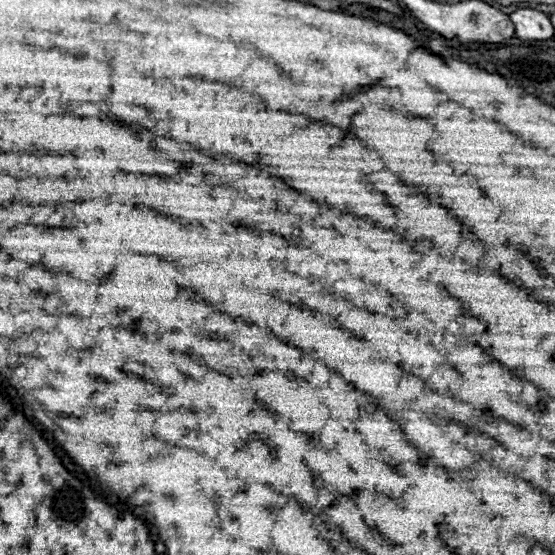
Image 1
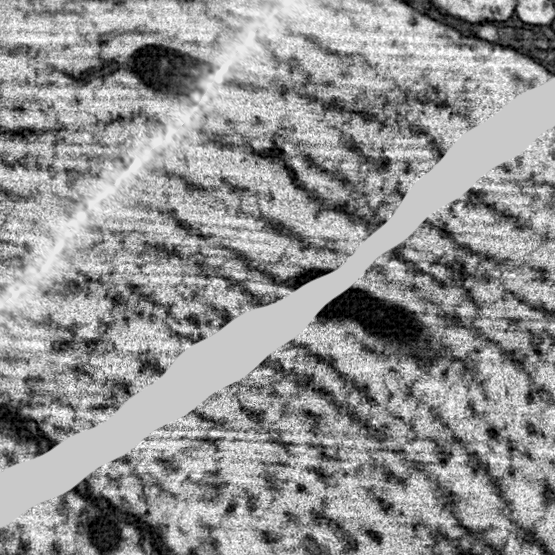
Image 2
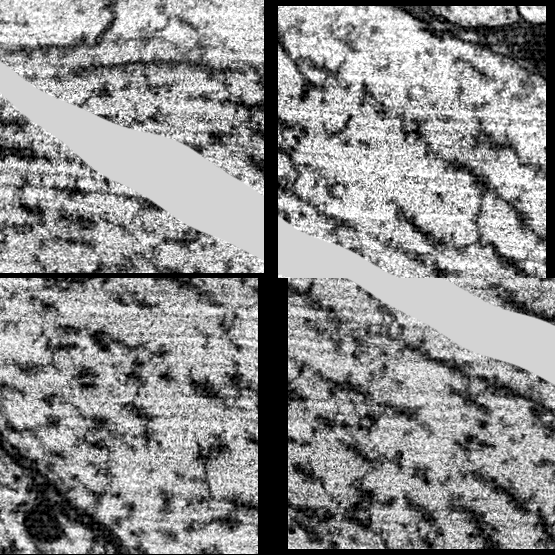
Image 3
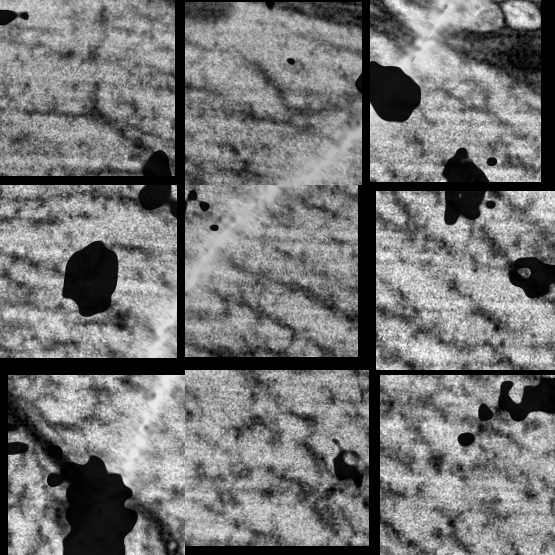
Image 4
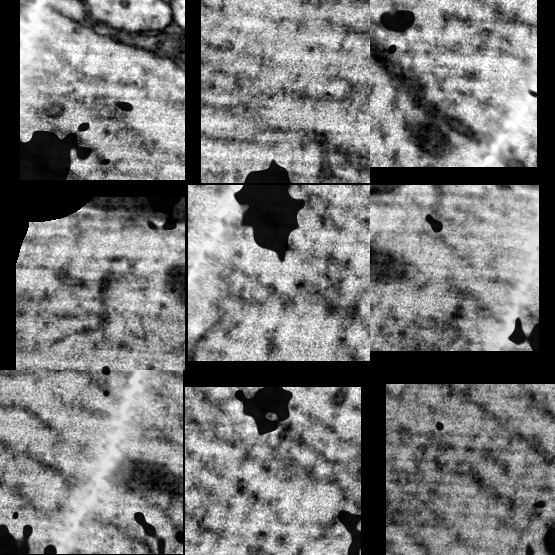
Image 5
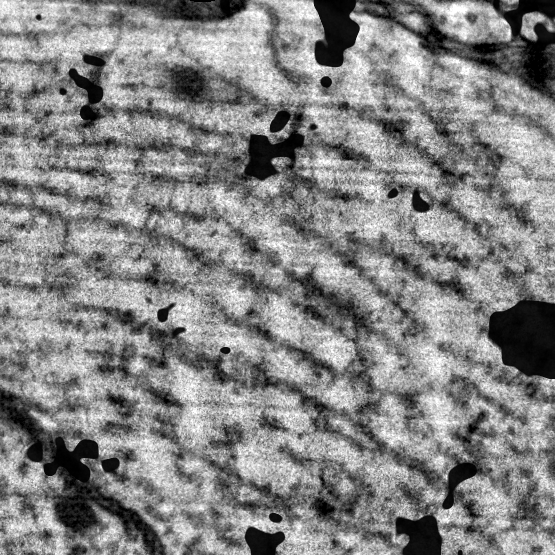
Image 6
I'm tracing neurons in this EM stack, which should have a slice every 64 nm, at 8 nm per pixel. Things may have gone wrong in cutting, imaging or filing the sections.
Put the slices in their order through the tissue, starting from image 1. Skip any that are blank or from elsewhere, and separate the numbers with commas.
1, 4, 3, 6, 5, 2

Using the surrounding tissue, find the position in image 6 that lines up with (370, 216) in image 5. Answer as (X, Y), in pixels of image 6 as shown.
(205, 42)

